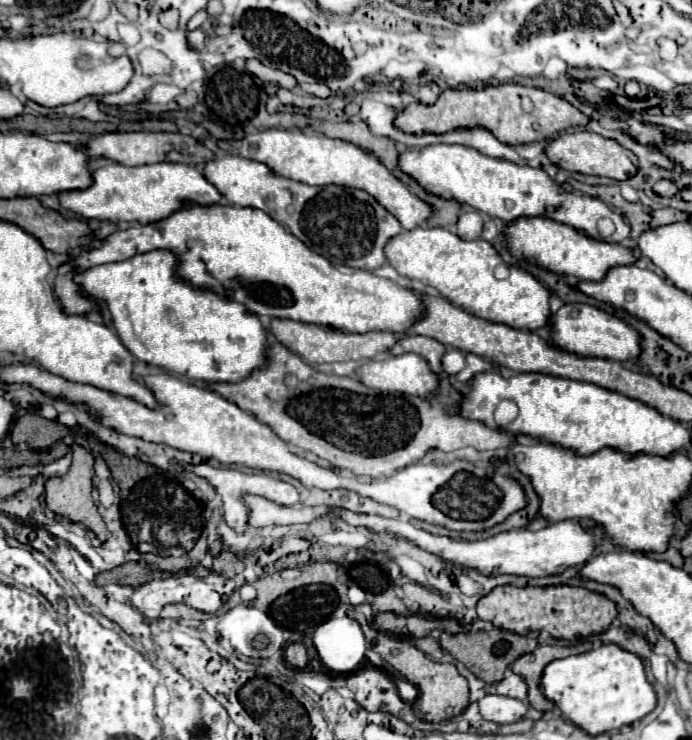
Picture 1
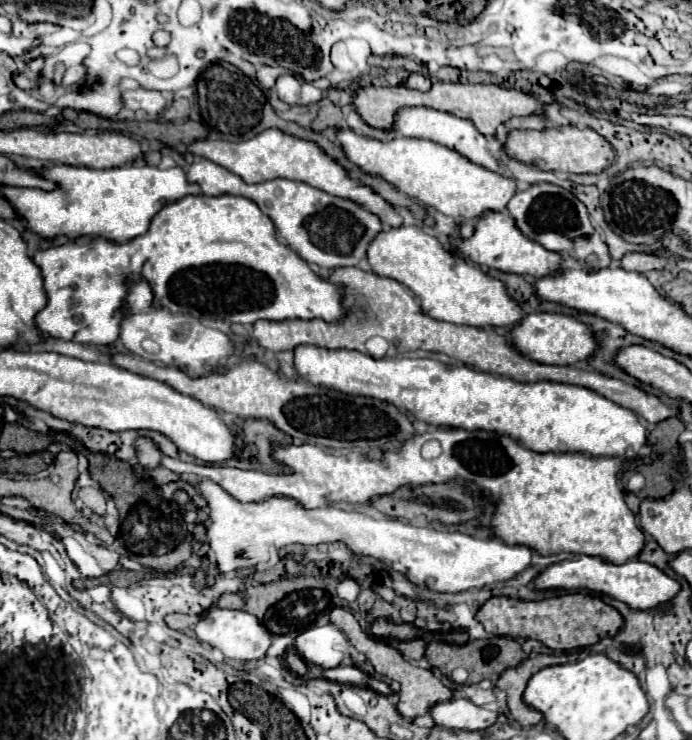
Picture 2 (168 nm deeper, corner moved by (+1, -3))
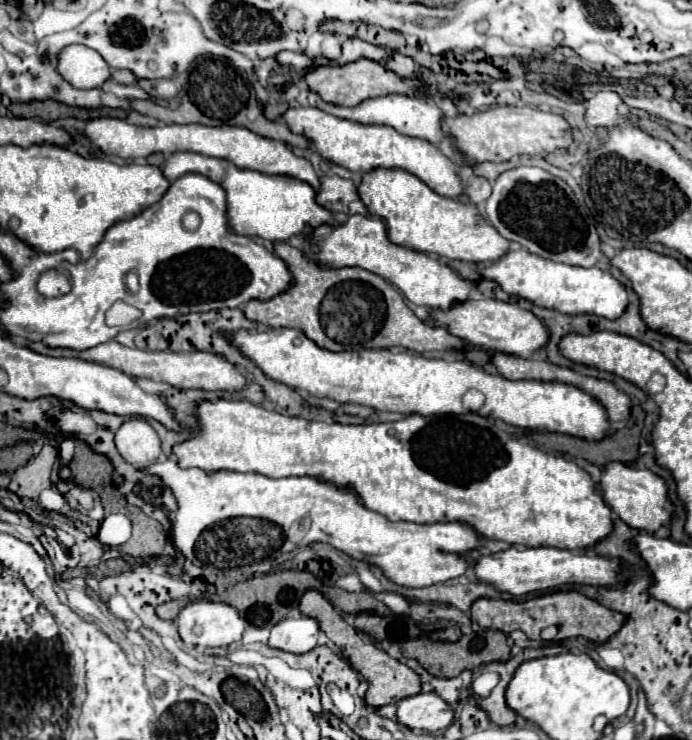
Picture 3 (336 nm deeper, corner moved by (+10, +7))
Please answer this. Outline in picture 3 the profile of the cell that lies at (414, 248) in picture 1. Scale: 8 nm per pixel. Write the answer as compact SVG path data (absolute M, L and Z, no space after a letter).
M352 214L340 226L320 226L320 230L316 230L316 242L306 244L310 246L308 258L320 262L320 266L328 268L358 266L370 270L382 276L384 280L392 282L394 286L398 286L404 292L404 296L418 306L448 310L456 300L464 302L474 288L472 282L462 280L452 268L448 268L438 258L392 244L386 234L386 224L374 216Z

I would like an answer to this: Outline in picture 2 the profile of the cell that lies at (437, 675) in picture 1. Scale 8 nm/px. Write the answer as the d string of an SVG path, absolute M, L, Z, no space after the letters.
M333 608L333 612L329 616L331 616L331 622L347 634L347 638L351 640L351 644L355 644L355 648L367 656L367 660L375 666L375 672L379 672L381 676L391 678L391 680L395 680L395 682L401 684L399 702L397 702L397 710L401 712L401 716L407 716L407 718L425 716L425 714L429 714L429 708L433 708L433 704L447 702L447 700L453 698L453 690L447 688L431 670L425 670L425 668L409 664L399 650L395 650L393 646L389 646L385 641L365 634L359 624L353 626L353 622L357 622L357 620L351 614L349 608Z

